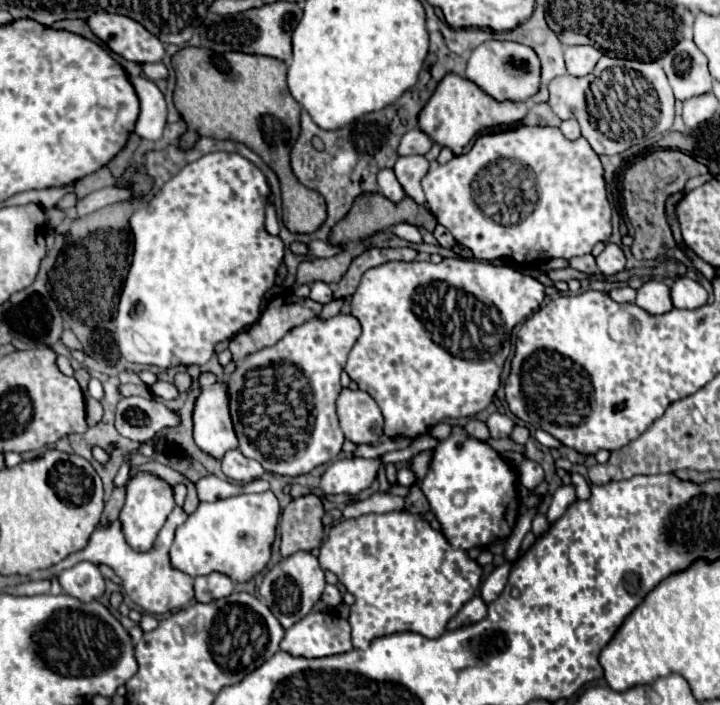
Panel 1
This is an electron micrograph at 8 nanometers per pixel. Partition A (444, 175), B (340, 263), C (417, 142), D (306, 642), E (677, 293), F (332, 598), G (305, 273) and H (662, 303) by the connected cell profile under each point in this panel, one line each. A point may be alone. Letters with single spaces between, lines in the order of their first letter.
A
B G
C
D
E
F
H

